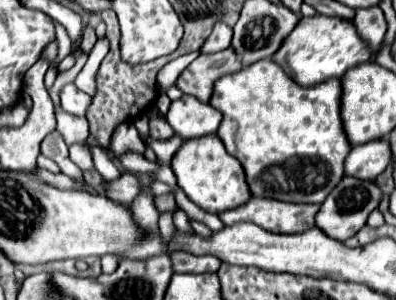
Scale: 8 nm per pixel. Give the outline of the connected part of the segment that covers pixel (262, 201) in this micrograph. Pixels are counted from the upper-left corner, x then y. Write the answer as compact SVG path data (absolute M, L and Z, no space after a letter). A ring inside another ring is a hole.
M251 198L247 204L219 214L225 226L237 222L253 222L275 234L297 234L315 226L315 212L319 206L287 204L269 198Z

